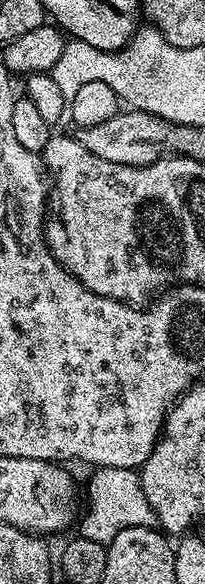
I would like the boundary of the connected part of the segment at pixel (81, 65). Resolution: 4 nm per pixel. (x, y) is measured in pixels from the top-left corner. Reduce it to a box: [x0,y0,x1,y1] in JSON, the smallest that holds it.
[49,26,168,103]

